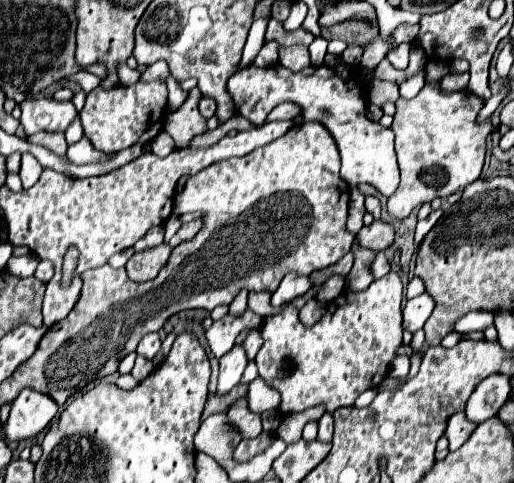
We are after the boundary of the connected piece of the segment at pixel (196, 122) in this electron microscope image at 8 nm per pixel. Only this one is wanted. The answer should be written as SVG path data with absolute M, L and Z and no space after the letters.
M192 89L184 105L166 115L164 119L164 131L174 139L176 147L188 147L190 141L202 133L206 133L206 119L198 111L198 99L202 97L200 89Z

